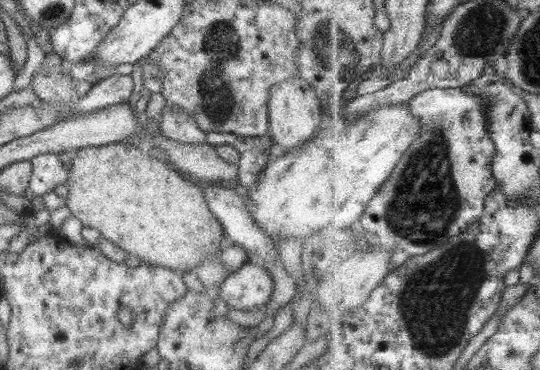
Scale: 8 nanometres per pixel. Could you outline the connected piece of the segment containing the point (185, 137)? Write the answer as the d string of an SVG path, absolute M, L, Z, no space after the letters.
M166 105L162 109L159 131L164 137L178 143L191 144L204 142L205 133L196 126L186 113Z

